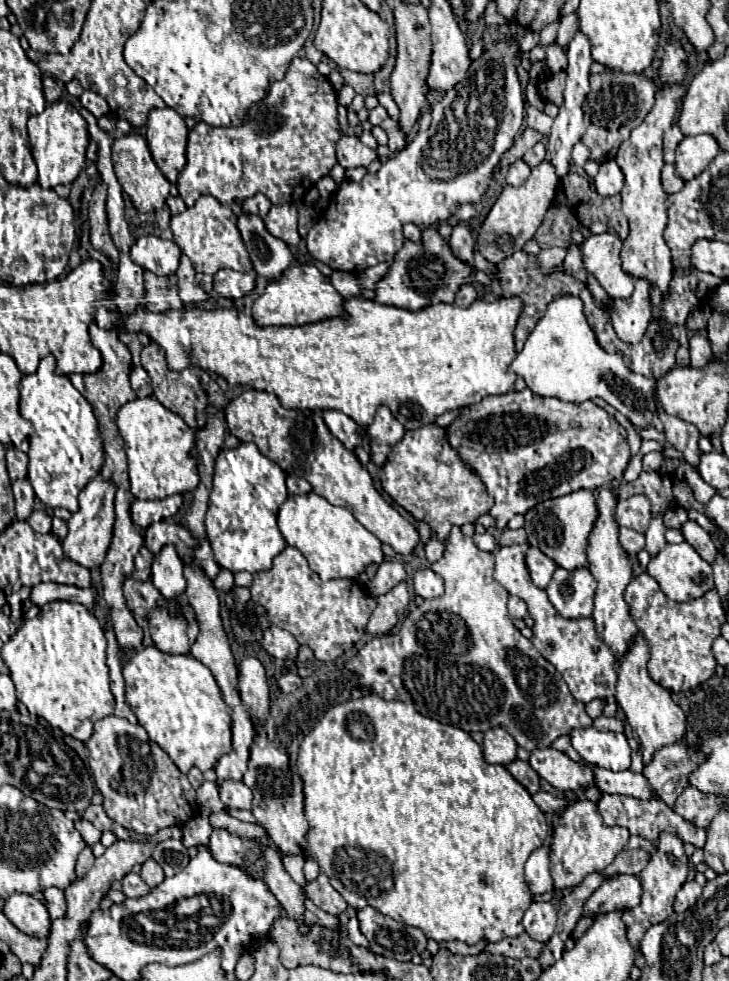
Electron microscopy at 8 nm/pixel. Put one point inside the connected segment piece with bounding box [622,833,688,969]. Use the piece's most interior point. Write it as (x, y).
(662, 877)

